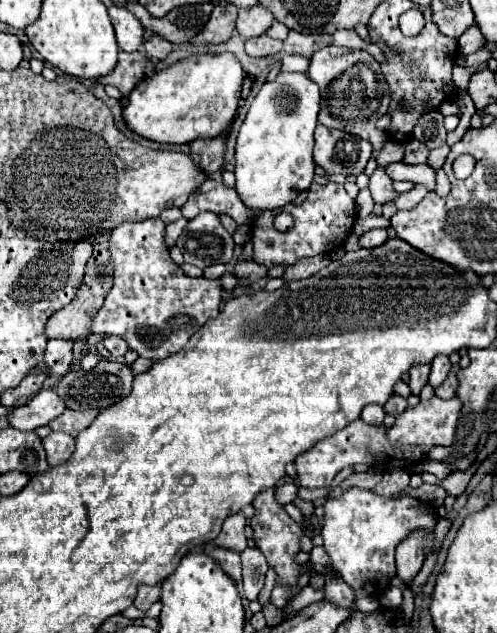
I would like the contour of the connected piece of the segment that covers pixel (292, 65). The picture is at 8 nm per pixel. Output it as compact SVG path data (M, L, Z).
M287 55L287 57L283 57L281 59L281 63L283 63L283 71L307 71L307 67L309 67L309 59L307 57L303 57L303 55Z

